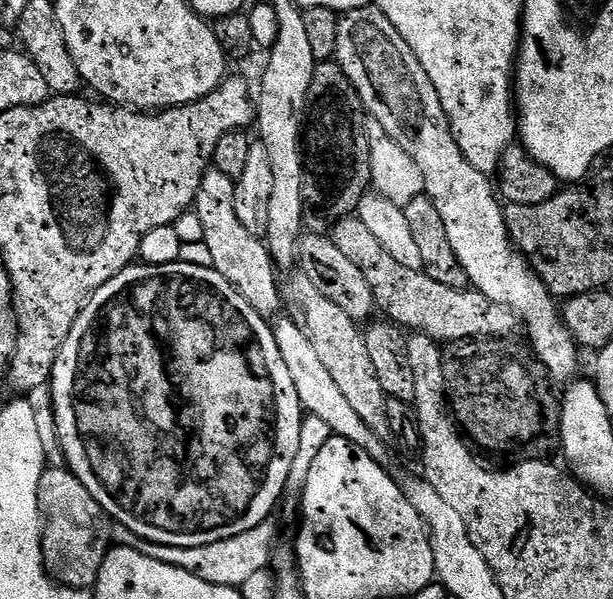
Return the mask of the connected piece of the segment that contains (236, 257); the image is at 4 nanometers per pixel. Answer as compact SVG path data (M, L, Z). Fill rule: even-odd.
M213 166L208 167L207 173L201 178L199 189L195 195L193 211L197 218L201 218L201 230L203 231L203 243L209 246L209 255L213 262L211 267L253 310L257 310L264 318L276 315L275 311L281 304L281 280L275 277L277 265L267 253L266 243L260 237L254 236L237 218L237 210L233 206L235 201L235 181L229 178L229 174L221 174ZM272 315L272 316L271 316Z

